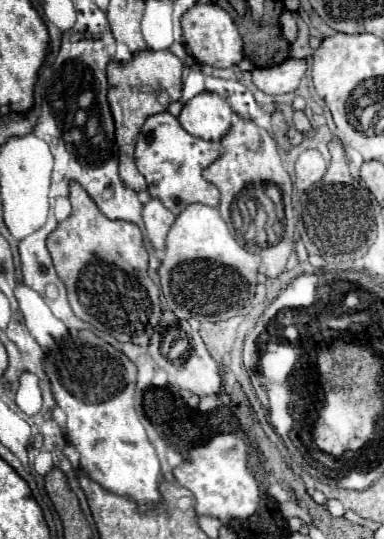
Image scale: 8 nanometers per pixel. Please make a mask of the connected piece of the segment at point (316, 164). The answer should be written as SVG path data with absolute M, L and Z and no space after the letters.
M305 150L295 162L295 188L299 192L309 190L315 182L323 178L327 170L327 162L321 158L317 150Z

